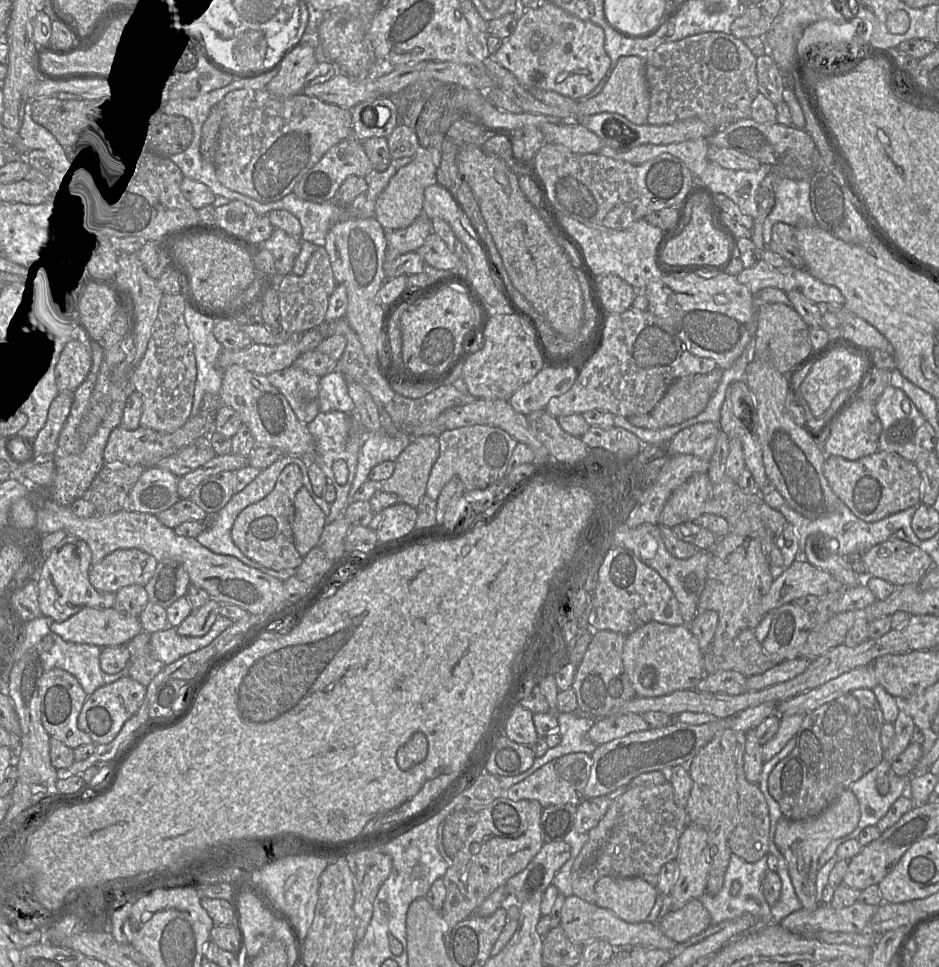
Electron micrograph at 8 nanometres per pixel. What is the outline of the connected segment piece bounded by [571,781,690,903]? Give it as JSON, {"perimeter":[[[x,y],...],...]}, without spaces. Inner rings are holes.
{"perimeter":[[[669,781],[656,786],[629,786],[621,796],[612,801],[603,818],[588,832],[588,841],[571,868],[573,895],[594,903],[595,883],[604,876],[638,877],[656,888],[662,866],[676,860],[680,836],[689,823],[687,810],[676,804],[675,793]]]}

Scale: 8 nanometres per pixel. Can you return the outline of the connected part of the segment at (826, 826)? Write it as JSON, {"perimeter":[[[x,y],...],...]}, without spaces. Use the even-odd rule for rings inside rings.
{"perimeter":[[[847,789],[826,810],[813,818],[791,820],[783,816],[778,821],[774,841],[786,860],[788,872],[802,909],[814,911],[820,906],[816,891],[819,857],[833,840],[845,837],[855,830],[860,815],[860,804],[854,793]]]}

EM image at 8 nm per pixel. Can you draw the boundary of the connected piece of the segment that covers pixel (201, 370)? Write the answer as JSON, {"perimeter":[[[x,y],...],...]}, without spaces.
{"perimeter":[[[186,305],[184,320],[194,345],[197,378],[190,416],[199,413],[203,397],[207,393],[219,395],[223,373],[219,370],[218,358],[224,347],[215,338],[215,320],[202,315]]]}

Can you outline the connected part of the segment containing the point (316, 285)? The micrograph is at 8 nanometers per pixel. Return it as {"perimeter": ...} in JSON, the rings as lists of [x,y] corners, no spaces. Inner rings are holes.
{"perimeter":[[[318,247],[310,257],[302,275],[293,273],[276,279],[279,296],[281,329],[290,334],[302,334],[325,321],[330,297],[336,287],[329,255],[325,247]]]}

